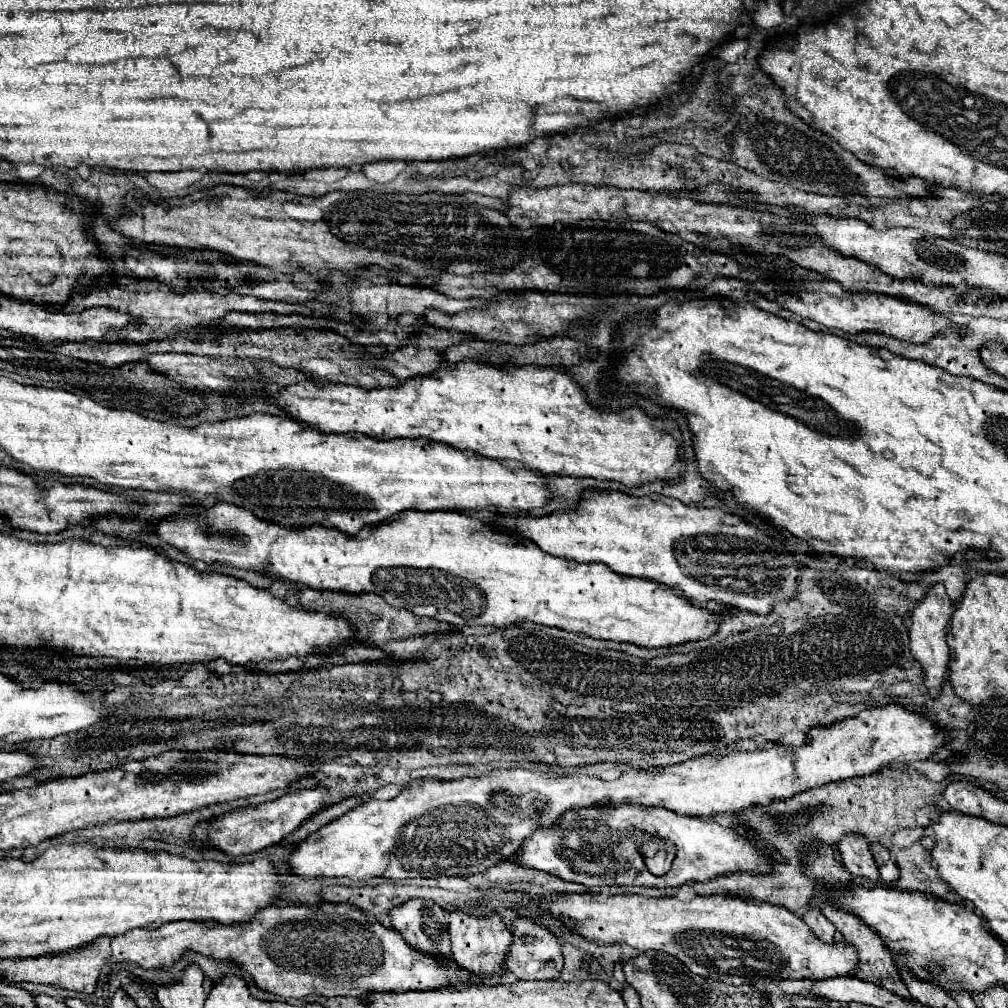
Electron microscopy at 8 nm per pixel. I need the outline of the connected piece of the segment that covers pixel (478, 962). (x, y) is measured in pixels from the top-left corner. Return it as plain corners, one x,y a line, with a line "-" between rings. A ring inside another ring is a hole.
451,912
449,914
449,938
451,938
451,950
457,966
463,966
463,970
471,970
473,974
479,974
481,978
491,978
493,974
505,972
505,956
511,946
511,932
505,928
501,918
497,914
487,918
469,916
465,912

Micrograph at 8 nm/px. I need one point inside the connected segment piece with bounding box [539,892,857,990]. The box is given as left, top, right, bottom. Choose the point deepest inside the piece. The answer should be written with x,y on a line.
726,938

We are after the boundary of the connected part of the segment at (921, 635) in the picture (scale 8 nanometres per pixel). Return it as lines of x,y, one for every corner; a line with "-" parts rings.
935,584
929,594
915,606
911,616
911,628
909,628
909,640
911,640
911,654
913,658
923,666
925,672
925,688
929,698
937,698
941,694
941,684
947,674
947,662
949,662
949,646
947,646
947,628
951,620
953,604
945,592
943,584

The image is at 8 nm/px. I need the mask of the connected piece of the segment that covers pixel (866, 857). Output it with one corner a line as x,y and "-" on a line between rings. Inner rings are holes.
847,834
841,844
839,844
839,854
841,862
851,872
851,876
861,876
869,880
879,880
879,870
873,860
873,854
869,850
869,844
863,836
857,834

